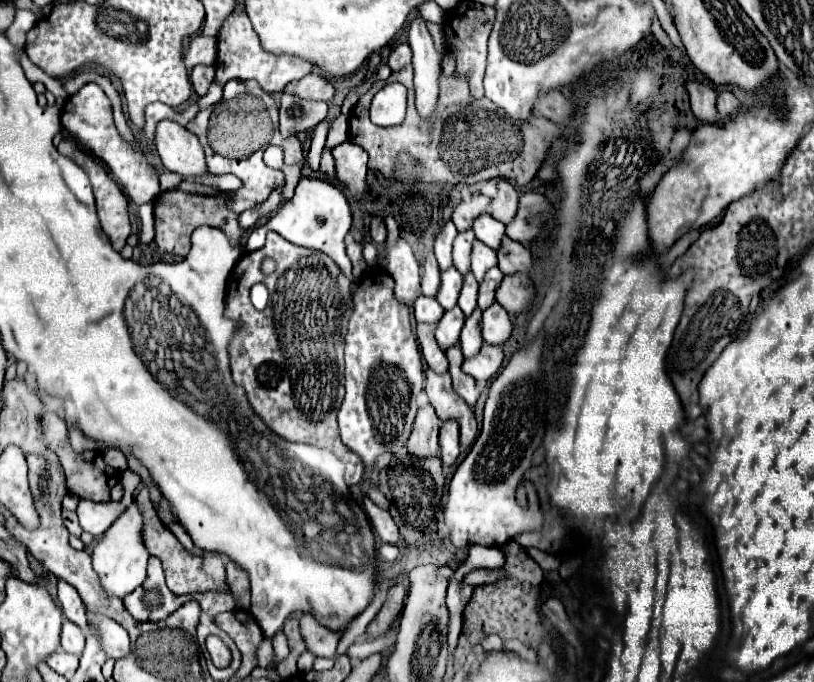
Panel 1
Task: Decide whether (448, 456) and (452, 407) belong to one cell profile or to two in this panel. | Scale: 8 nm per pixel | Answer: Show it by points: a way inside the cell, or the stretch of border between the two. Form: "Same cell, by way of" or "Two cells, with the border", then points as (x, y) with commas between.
Two cells, with the border (443, 420), (455, 420), (455, 422), (458, 422), (460, 445), (462, 449)

